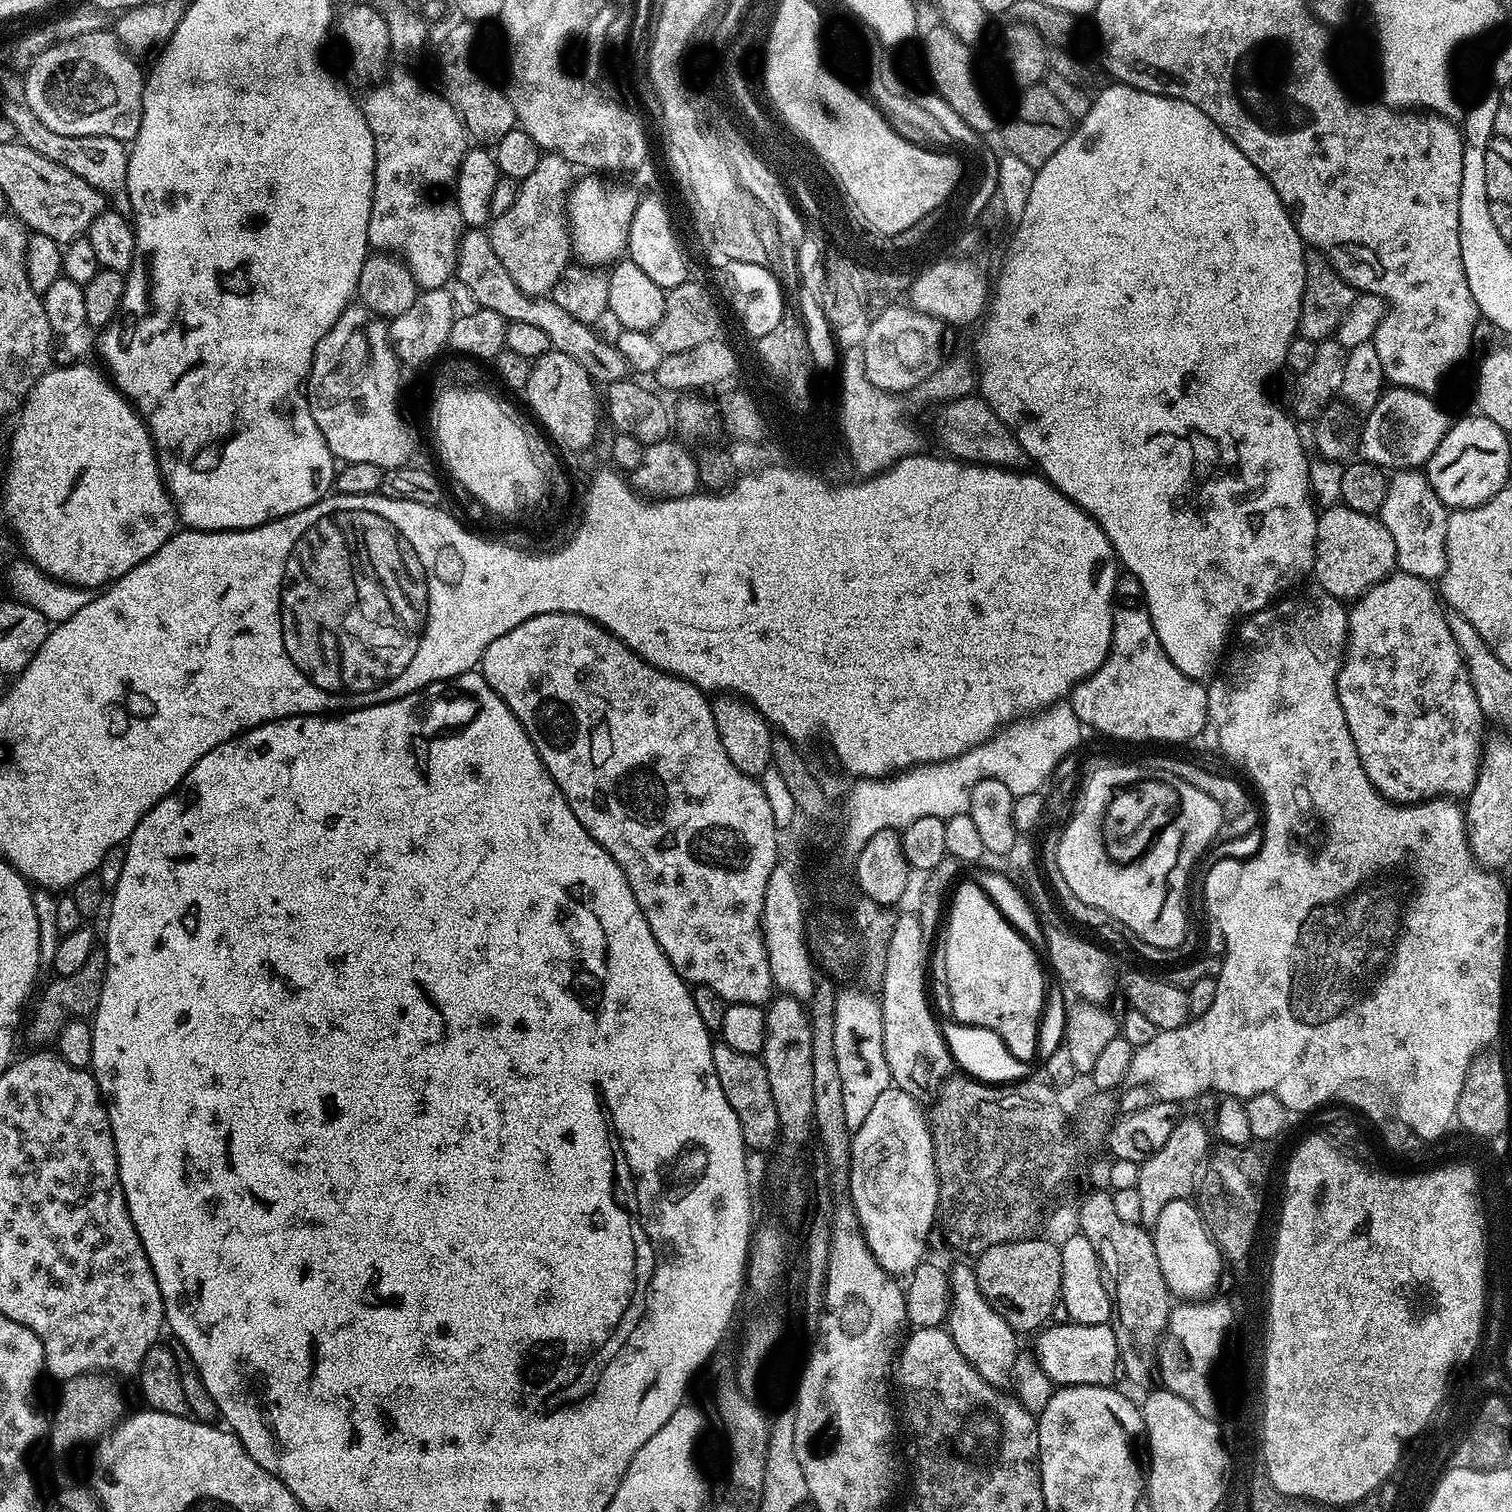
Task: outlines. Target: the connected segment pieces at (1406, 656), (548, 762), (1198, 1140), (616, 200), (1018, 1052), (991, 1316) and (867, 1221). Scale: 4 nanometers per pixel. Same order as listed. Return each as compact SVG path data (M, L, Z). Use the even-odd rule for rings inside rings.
M1396 570L1392 575L1381 579L1370 591L1351 605L1348 613L1348 643L1346 645L1346 659L1340 665L1340 672L1336 675L1336 689L1338 702L1342 706L1342 714L1346 714L1346 726L1350 726L1350 738L1354 738L1354 746L1358 750L1358 758L1362 762L1362 770L1366 770L1366 778L1370 778L1373 786L1388 800L1399 804L1415 803L1427 798L1445 794L1450 798L1464 798L1476 784L1476 775L1480 769L1482 755L1482 735L1486 717L1480 710L1480 703L1474 694L1474 686L1468 677L1468 668L1464 665L1462 654L1450 634L1448 620L1442 609L1437 593L1432 593L1433 585L1429 581L1411 576Z
M569 612L538 614L514 626L514 630L502 634L502 638L494 638L494 642L486 646L478 671L500 695L502 702L510 706L514 718L522 722L550 778L554 778L558 790L562 790L570 810L574 810L574 818L578 818L590 838L601 844L610 854L610 858L614 858L618 866L622 866L622 874L626 882L630 882L630 890L634 890L634 898L646 918L646 926L650 926L650 934L654 934L662 954L666 954L676 973L689 985L710 986L710 990L715 990L728 1004L767 1005L773 999L774 985L763 934L760 932L760 914L766 884L777 864L775 834L778 821L776 812L760 785L761 781L746 775L738 770L738 766L734 766L734 762L730 762L730 754L726 754L726 746L722 746L722 738L714 722L709 697L690 682L671 676L668 672L660 672L653 664L647 664L641 656L631 652L621 640L615 639L592 620Z
M1199 1118L1191 1119L1177 1120L1170 1138L1166 1138L1166 1142L1162 1142L1162 1146L1155 1149L1140 1165L1135 1188L1138 1190L1142 1210L1141 1225L1155 1225L1158 1214L1162 1214L1165 1206L1170 1206L1170 1202L1175 1200L1189 1199L1198 1187L1200 1173L1210 1155L1210 1143L1208 1144L1210 1128L1204 1125Z
M597 174L588 176L573 185L569 193L569 232L573 255L583 265L598 268L619 259L627 249L630 222L637 209L639 191L629 183L607 180Z
M959 884L950 896L952 909L948 912L948 929L943 933L951 1019L994 1030L1014 1058L1032 1062L1038 1056L1039 1022L1046 997L1044 972L1036 961L1037 949L1012 928L979 884Z
M971 1263L956 1264L947 1273L948 1278L948 1318L946 1330L958 1346L958 1350L968 1362L987 1381L997 1386L1008 1386L1012 1382L1014 1358L1022 1351L1016 1345L1018 1333L1008 1325L1006 1318L986 1302L982 1290L978 1286L975 1267Z
M889 1086L882 1090L882 1094L878 1094L874 1106L870 1106L870 1114L866 1114L851 1133L852 1150L846 1181L848 1192L852 1195L850 1203L856 1210L869 1253L876 1259L882 1271L893 1278L907 1277L925 1259L928 1235L934 1232L934 1225L938 1220L938 1182L932 1135L928 1129L925 1109L920 1107L921 1101L898 1087Z

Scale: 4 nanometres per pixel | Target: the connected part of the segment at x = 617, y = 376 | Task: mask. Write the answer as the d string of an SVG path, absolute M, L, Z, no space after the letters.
M468 228L461 235L460 246L456 249L454 276L457 281L460 279L461 286L477 300L475 303L479 307L494 310L509 322L527 322L529 326L539 326L546 333L546 338L550 338L553 349L574 358L574 362L578 362L578 366L582 366L582 370L586 370L593 381L607 386L613 380L622 380L629 375L628 357L613 341L612 345L610 341L603 340L593 325L570 318L570 314L566 314L566 310L562 310L562 306L558 306L558 302L548 296L531 296L524 292L518 282L510 278L498 254L494 254L494 246L487 231Z

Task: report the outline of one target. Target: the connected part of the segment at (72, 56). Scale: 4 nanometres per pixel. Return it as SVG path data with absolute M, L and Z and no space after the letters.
M115 31L84 32L36 56L26 72L30 109L54 134L108 135L123 142L136 139L142 126L142 94L146 76L136 73L137 57Z

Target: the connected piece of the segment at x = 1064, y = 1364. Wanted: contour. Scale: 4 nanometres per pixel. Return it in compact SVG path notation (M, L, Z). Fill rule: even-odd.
M1056 1322L1045 1327L1036 1338L1035 1358L1042 1366L1042 1370L1046 1370L1053 1385L1081 1384L1106 1388L1117 1383L1116 1372L1118 1376L1120 1351L1116 1341L1116 1332L1111 1323L1090 1326L1089 1324Z

